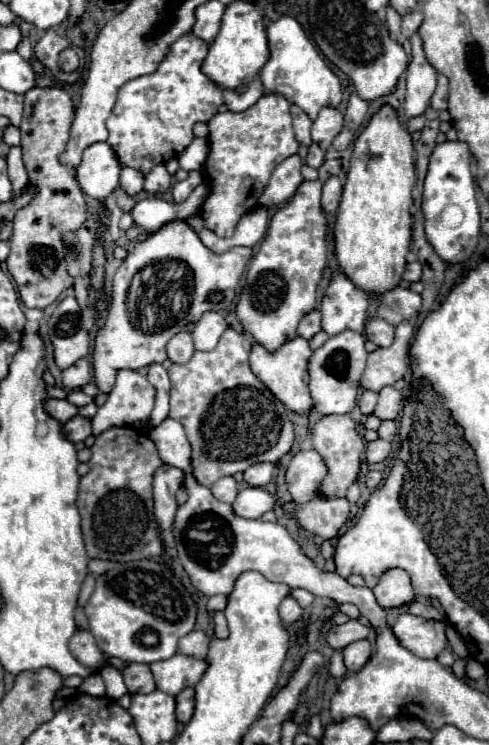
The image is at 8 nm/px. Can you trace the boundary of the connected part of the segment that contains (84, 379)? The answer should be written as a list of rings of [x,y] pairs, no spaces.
[[[85,358],[77,360],[77,364],[63,370],[63,386],[67,390],[77,390],[77,388],[89,384],[91,378],[93,378],[93,368]]]

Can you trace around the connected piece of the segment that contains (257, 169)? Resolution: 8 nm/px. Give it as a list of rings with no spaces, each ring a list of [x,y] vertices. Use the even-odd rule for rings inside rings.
[[[263,94],[243,112],[227,110],[223,114],[215,114],[207,124],[211,152],[203,172],[211,180],[211,192],[205,198],[199,216],[217,236],[229,238],[233,236],[241,216],[257,204],[257,198],[267,186],[277,162],[295,154],[299,142],[293,136],[289,102],[277,94]]]

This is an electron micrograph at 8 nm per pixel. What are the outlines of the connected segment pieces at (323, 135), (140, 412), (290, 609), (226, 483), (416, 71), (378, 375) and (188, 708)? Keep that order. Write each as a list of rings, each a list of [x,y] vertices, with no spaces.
[[[323,108],[317,120],[313,122],[311,138],[321,148],[329,150],[333,144],[333,138],[341,132],[341,128],[343,128],[343,114],[337,108]]]
[[[121,370],[117,382],[109,392],[107,402],[97,410],[91,420],[93,436],[99,436],[113,426],[131,426],[139,420],[149,418],[153,410],[155,388],[147,376],[137,370]]]
[[[287,596],[287,598],[281,602],[281,606],[279,606],[279,616],[283,618],[285,624],[293,624],[293,622],[297,622],[297,620],[303,618],[303,608],[301,608],[293,598]]]
[[[227,476],[227,478],[217,480],[217,482],[213,484],[211,492],[213,492],[213,496],[215,496],[217,500],[227,502],[227,504],[233,504],[233,500],[237,498],[239,488],[237,488],[237,482],[235,482],[231,476]]]
[[[419,34],[411,36],[411,56],[413,58],[405,72],[405,80],[407,80],[405,116],[407,118],[413,118],[425,112],[437,82],[437,70],[427,62]]]
[[[413,324],[395,326],[395,342],[389,348],[377,348],[367,358],[367,368],[361,376],[361,386],[379,392],[383,386],[393,386],[407,370],[407,356],[413,338]]]
[[[185,688],[183,692],[179,692],[175,696],[175,700],[177,700],[175,714],[177,714],[177,720],[183,722],[183,724],[187,724],[191,720],[191,714],[193,714],[193,694],[195,694],[193,688]]]

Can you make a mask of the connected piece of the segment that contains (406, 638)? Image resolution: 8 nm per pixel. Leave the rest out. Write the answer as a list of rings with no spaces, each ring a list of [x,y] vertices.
[[[401,614],[393,626],[393,634],[401,640],[401,646],[421,658],[437,658],[447,646],[445,638],[447,620],[427,620],[413,614]]]

